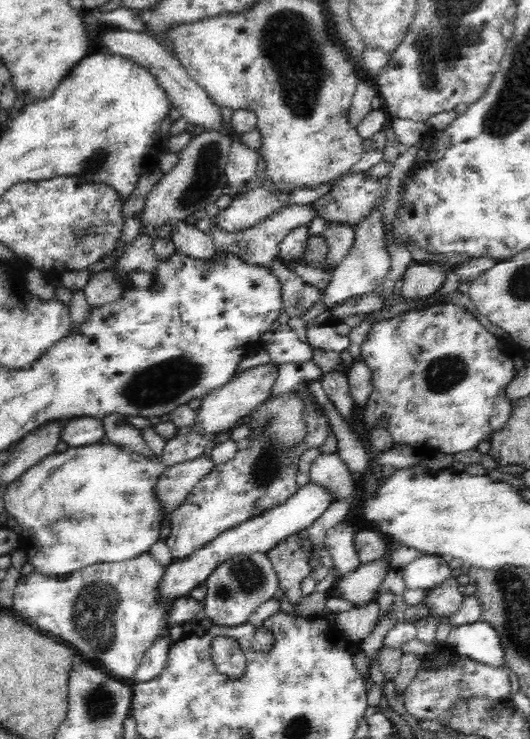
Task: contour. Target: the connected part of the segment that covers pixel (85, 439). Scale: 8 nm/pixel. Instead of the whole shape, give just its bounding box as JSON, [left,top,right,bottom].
[61,417,105,447]

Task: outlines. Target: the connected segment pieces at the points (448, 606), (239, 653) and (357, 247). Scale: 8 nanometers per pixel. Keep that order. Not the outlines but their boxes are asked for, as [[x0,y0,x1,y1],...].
[[423,577,465,616],[212,637,247,678],[321,206,390,310]]

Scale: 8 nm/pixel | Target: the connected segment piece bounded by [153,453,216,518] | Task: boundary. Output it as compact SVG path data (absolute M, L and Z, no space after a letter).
M202 453L194 460L189 458L186 462L168 466L159 475L158 482L153 487L155 500L161 508L161 516L167 518L174 509L177 509L185 500L186 495L191 493L199 479L212 472L215 465L211 457Z

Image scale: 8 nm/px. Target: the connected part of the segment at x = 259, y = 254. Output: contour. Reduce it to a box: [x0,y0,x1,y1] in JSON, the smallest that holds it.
[209,204,316,267]

